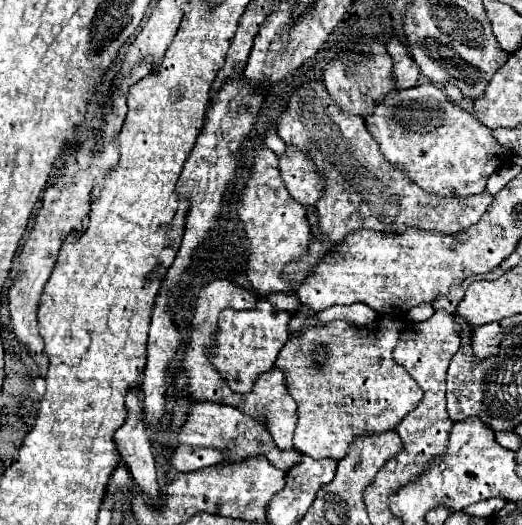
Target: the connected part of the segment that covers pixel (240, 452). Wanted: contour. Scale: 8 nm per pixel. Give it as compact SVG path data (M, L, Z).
M211 401L197 403L191 409L187 423L179 431L179 443L193 445L193 447L219 447L219 449L227 451L225 461L241 461L245 457L265 455L281 471L289 471L303 457L303 453L297 449L279 451L279 447L275 447L271 433L267 431L267 427L261 419L251 419L251 415L243 415L243 411L239 411L237 407L211 403Z

